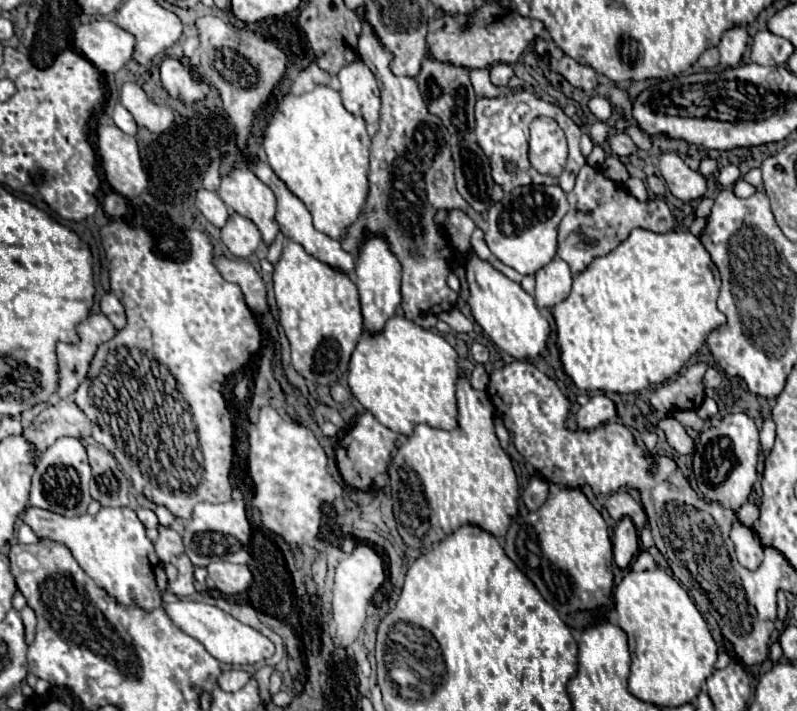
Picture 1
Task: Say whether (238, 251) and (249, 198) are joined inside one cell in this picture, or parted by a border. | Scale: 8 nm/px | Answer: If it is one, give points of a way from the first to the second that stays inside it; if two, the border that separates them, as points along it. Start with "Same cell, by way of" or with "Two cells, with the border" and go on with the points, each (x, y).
Two cells, with the border (230, 210), (237, 211), (239, 215), (244, 215), (257, 225), (262, 235), (263, 245)

